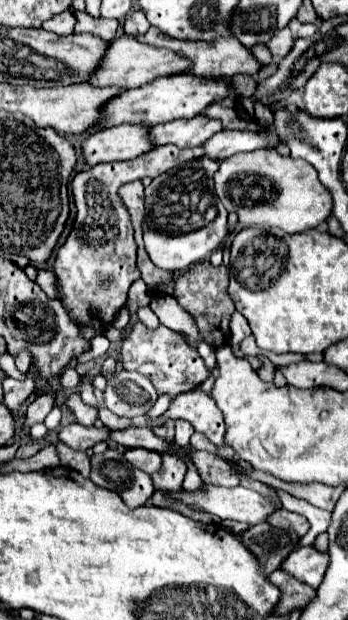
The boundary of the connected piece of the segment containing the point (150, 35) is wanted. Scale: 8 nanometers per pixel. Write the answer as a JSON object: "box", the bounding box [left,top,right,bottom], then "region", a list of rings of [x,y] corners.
{"box":[138,27,260,77],"region":[[[150,27],[148,33],[144,35],[138,35],[138,41],[146,43],[146,45],[154,45],[154,47],[166,47],[166,49],[172,49],[176,53],[180,53],[182,57],[190,59],[192,65],[186,73],[192,73],[192,75],[200,75],[200,77],[232,77],[234,73],[248,73],[248,75],[254,75],[258,73],[260,69],[260,63],[254,61],[254,57],[248,53],[248,49],[234,37],[230,39],[214,39],[214,43],[186,43],[186,41],[180,41],[180,39],[170,39],[168,35],[164,35],[162,31],[158,31],[156,27]]]}

